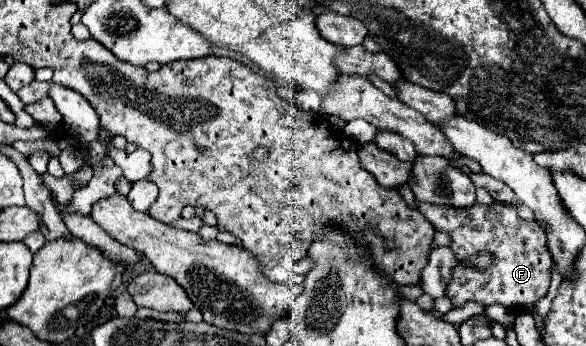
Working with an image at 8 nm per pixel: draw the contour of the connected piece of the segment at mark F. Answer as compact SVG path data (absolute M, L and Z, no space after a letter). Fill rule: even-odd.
M417 202L417 208L437 232L445 232L451 236L449 248L453 250L457 260L471 258L481 250L487 250L495 256L493 270L487 272L469 270L463 264L457 264L451 270L447 298L453 302L453 306L461 306L467 300L477 300L483 306L491 306L499 302L505 308L513 310L517 306L535 304L547 294L551 282L551 254L547 248L545 232L539 224L523 222L515 210L499 202L495 202L493 206L475 204L463 210Z

